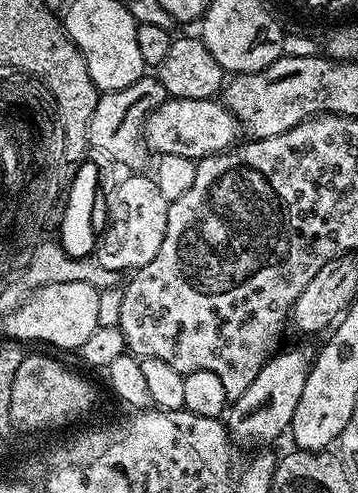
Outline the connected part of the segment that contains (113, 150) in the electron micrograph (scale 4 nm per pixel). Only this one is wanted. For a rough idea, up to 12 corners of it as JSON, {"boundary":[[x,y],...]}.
{"boundary":[[145,74],[100,95],[86,143],[127,170],[149,157],[147,120],[168,99]]}

